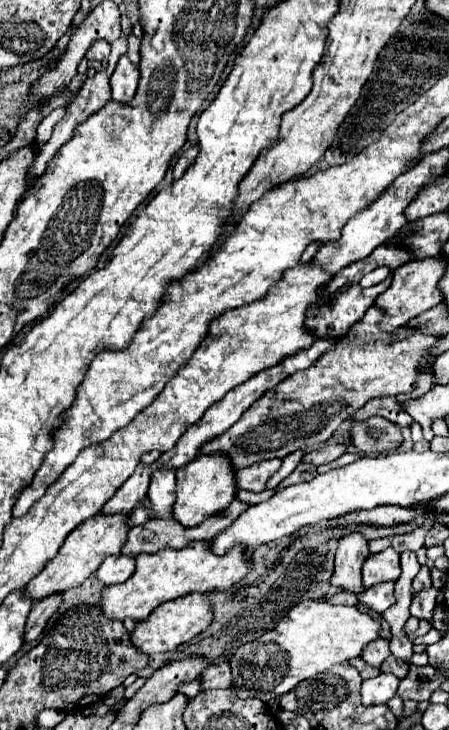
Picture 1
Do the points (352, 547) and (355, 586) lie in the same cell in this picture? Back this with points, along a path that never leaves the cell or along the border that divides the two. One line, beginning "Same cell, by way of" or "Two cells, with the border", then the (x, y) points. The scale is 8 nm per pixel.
Same cell, by way of (346, 577)

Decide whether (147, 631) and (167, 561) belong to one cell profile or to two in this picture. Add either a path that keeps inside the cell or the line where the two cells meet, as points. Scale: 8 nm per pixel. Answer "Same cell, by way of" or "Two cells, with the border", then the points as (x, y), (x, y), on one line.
Two cells, with the border (136, 622), (143, 622), (145, 619), (148, 619), (149, 615), (159, 605), (167, 601), (184, 597), (195, 591), (211, 594)

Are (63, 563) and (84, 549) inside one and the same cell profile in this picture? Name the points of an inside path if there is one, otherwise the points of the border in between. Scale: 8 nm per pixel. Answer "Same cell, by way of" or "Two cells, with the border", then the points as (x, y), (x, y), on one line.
Same cell, by way of (74, 559)

